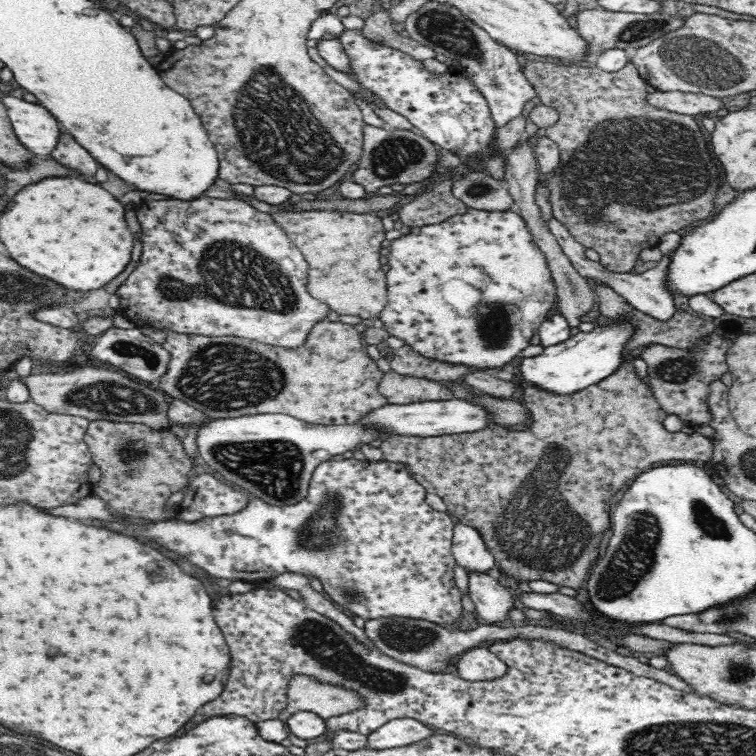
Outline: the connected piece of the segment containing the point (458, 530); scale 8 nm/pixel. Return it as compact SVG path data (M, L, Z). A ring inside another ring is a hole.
M456 524L450 552L454 562L464 568L470 578L486 576L486 572L496 566L496 558L488 552L482 536L468 526Z

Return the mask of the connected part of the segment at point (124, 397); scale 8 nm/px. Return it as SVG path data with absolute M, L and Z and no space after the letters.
M82 366L66 374L36 374L26 378L32 390L32 402L44 406L48 412L80 416L90 422L110 420L110 422L142 422L152 428L170 428L172 398L166 392L148 382L140 384L126 378L118 368L104 366Z

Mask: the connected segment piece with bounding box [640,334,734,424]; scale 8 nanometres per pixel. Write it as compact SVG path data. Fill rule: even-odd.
M714 334L712 342L708 342L708 350L704 354L688 354L686 350L670 348L664 344L650 344L642 350L640 358L648 364L648 386L652 388L654 398L664 406L666 412L676 412L680 418L692 424L708 424L708 410L704 404L704 396L708 396L708 384L712 380L720 380L728 368L728 352L732 350L734 342L724 340Z

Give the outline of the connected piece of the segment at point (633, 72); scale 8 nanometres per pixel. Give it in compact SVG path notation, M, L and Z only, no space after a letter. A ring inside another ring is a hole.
M528 58L520 70L542 104L554 106L564 114L564 122L558 120L554 126L546 128L546 138L556 142L560 154L556 172L546 180L554 222L564 226L578 244L598 252L604 268L630 272L644 248L658 248L662 236L680 232L690 222L704 222L712 214L716 194L724 178L728 178L722 162L716 156L708 156L712 144L708 144L706 136L700 132L694 116L658 110L642 100L642 96L648 94L646 80L636 66L628 64L620 72L604 72L598 66L566 68L548 60ZM650 200L668 200L670 204L650 206Z

